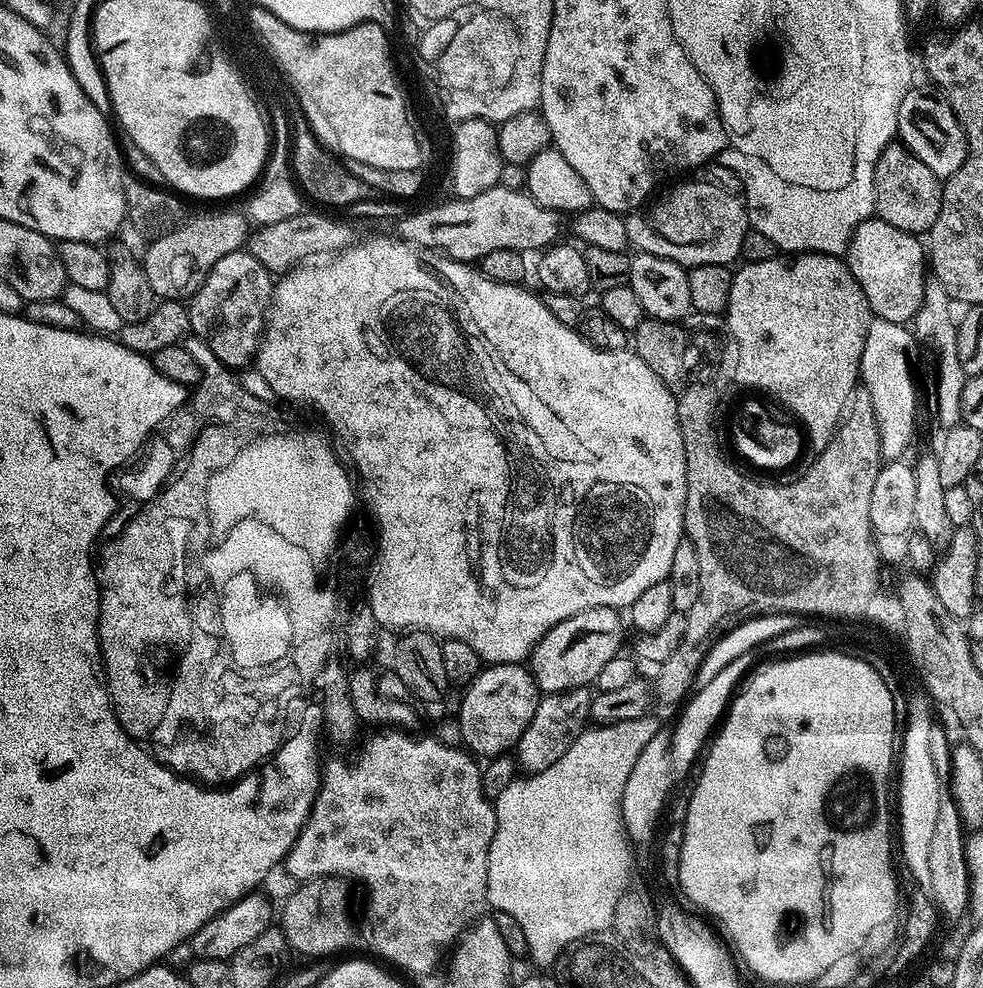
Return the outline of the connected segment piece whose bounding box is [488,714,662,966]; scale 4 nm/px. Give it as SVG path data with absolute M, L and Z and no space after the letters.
M649 714L642 718L634 718L630 722L614 722L613 724L601 724L599 726L589 726L584 733L577 738L574 746L558 758L550 766L546 766L541 772L521 775L510 782L502 794L494 798L496 810L496 829L494 830L494 842L490 842L490 858L488 859L488 904L496 912L510 914L518 926L522 926L522 931L526 933L528 943L528 956L536 964L555 965L560 959L560 953L565 948L570 947L578 938L586 938L595 932L606 932L611 929L614 918L614 906L618 906L618 898L622 898L624 892L629 891L628 879L632 876L632 866L634 867L634 848L629 843L627 832L623 826L622 798L626 787L626 780L630 777L630 772L634 767L634 762L650 738L662 729L661 722Z

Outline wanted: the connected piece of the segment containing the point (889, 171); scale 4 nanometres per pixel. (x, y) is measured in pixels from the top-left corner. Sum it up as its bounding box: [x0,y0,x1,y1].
[875,142,944,234]

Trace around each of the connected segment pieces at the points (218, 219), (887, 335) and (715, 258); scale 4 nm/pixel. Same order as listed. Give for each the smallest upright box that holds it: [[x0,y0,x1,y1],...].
[[142,211,250,301],[860,318,918,461],[626,162,750,269]]

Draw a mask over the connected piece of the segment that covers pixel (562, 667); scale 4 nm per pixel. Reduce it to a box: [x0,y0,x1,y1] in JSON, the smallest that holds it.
[530,608,621,694]

